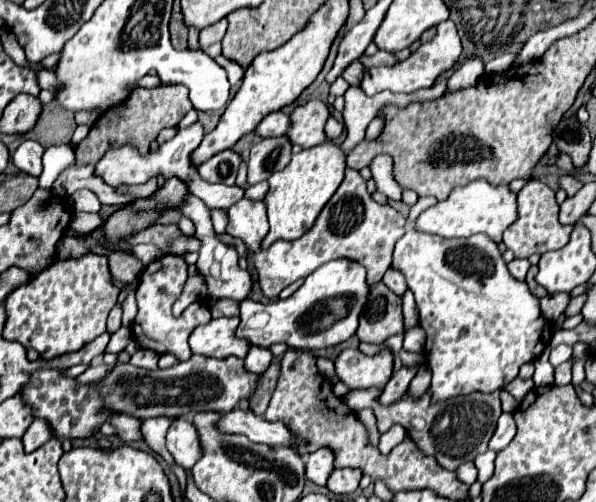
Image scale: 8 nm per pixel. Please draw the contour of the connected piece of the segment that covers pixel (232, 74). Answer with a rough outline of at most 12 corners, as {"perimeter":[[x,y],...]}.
{"perimeter":[[223,56],[213,58],[225,68],[231,86],[241,82],[243,68]]}

